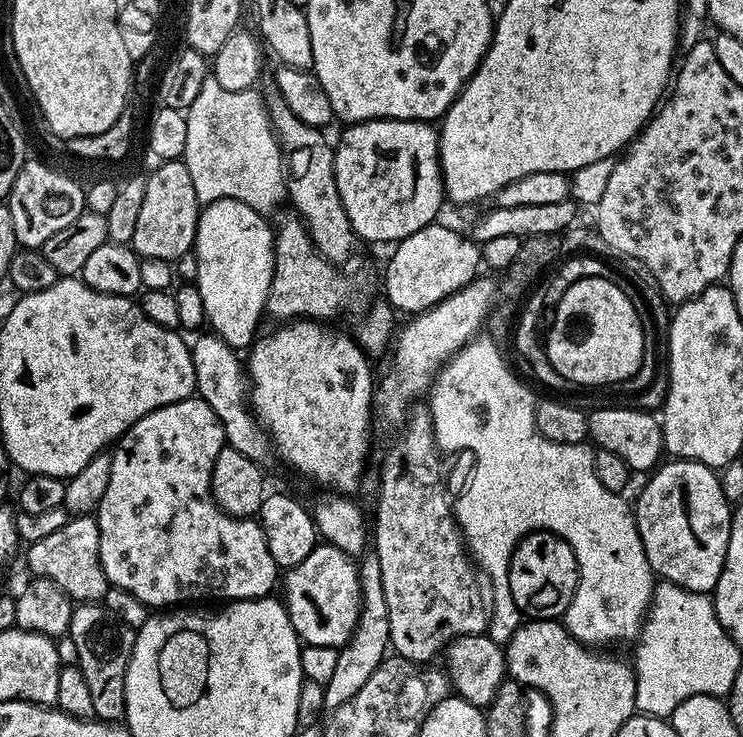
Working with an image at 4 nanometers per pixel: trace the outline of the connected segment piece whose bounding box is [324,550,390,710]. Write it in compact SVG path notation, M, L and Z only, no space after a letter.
M375 550L365 551L358 567L358 584L360 586L360 613L354 626L354 634L338 651L338 663L334 665L334 674L330 682L324 685L324 706L331 710L350 702L358 690L378 670L378 666L390 652L390 610L386 610L386 590L382 590L382 562L378 562Z

